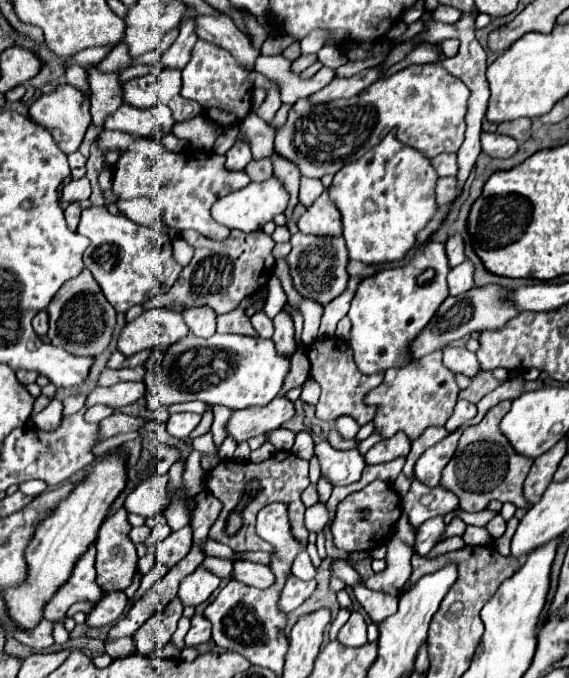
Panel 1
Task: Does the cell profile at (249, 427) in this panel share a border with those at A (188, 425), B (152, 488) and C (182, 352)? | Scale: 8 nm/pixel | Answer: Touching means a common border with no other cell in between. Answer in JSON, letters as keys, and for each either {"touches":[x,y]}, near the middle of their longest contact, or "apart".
{"A":"apart","B":"apart","C":{"touches":[256,406]}}

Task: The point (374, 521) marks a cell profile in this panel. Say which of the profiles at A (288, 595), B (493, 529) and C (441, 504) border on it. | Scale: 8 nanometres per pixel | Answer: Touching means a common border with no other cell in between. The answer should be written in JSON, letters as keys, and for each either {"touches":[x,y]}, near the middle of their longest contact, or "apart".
{"A":"apart","B":"apart","C":{"touches":[401,506]}}

